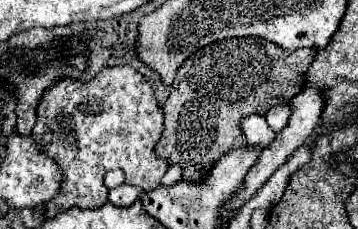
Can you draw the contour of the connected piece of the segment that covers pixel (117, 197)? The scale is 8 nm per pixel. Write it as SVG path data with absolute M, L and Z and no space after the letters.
M118 186L114 190L110 190L110 196L108 196L108 202L114 204L114 206L130 206L134 200L138 200L138 196L142 194L144 190L140 188L134 188L134 186Z

